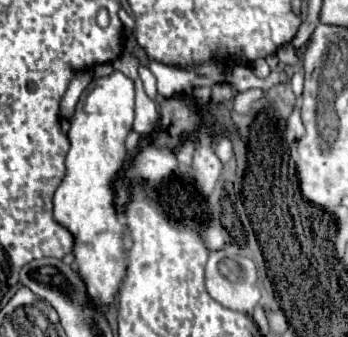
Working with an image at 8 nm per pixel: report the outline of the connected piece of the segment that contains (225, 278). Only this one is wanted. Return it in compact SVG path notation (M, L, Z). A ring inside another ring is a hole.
M226 246L222 250L214 250L214 252L208 254L204 280L206 280L206 292L216 302L220 302L222 306L226 306L230 310L252 314L254 306L260 300L260 290L256 286L256 264L252 260L236 254L234 246Z

